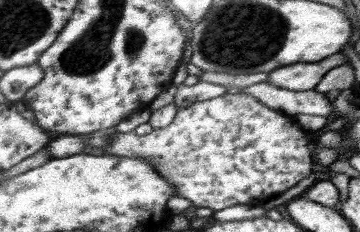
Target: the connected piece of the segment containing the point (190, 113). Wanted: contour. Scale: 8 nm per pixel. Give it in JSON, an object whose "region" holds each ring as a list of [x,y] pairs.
{"region":[[[227,92],[186,105],[178,110],[167,127],[154,129],[147,135],[139,137],[133,131],[105,135],[110,142],[103,150],[112,156],[142,157],[161,177],[172,183],[177,196],[189,199],[195,207],[209,207],[216,212],[233,205],[262,205],[309,177],[313,171],[313,145],[308,134],[309,131],[295,121],[295,116],[273,111],[246,93]]]}

